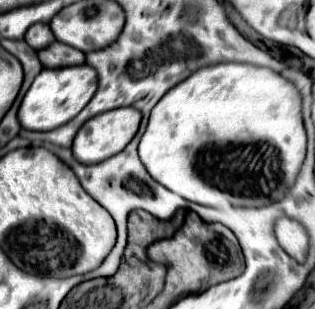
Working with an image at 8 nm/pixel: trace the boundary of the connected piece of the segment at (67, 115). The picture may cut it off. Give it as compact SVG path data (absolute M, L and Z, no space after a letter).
M87 64L53 68L53 70L45 68L35 76L31 88L27 90L27 94L19 106L19 114L17 114L19 124L25 130L35 130L35 132L55 130L55 128L67 124L69 120L73 120L93 98L95 90L97 90L97 72Z

